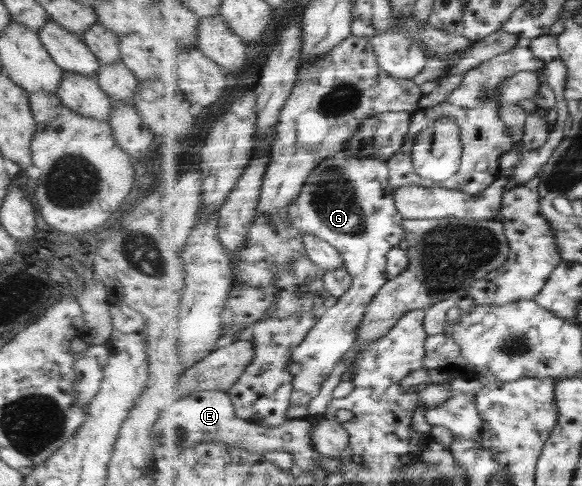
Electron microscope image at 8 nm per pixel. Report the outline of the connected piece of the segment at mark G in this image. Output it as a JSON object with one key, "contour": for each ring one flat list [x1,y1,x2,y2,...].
{"contour":[[340,152,314,170,302,196,290,206,292,224,336,246,343,253,354,278,353,288,334,308,326,310,314,330,293,353,288,366,295,375,291,405,309,405,319,396,323,382,359,340,359,330,367,318,371,302,376,301,379,292,391,280,387,272,388,257,406,237,406,218,398,209,390,170,387,160,359,158,356,154]]}

